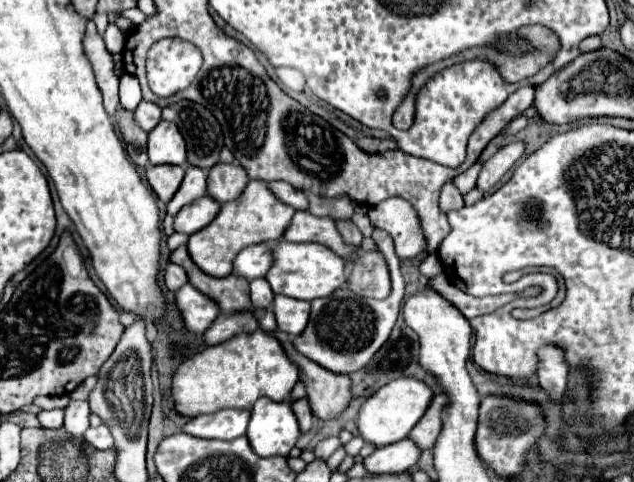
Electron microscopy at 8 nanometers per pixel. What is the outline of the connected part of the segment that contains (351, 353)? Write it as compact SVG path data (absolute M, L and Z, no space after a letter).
M374 229L372 239L378 245L378 249L384 255L388 269L390 269L390 277L392 277L390 297L376 301L376 299L354 295L348 287L340 287L330 297L320 297L320 299L312 301L310 321L308 321L306 329L298 337L294 337L294 347L304 357L316 361L318 365L322 365L334 373L346 375L346 373L358 371L368 365L368 361L374 357L374 353L390 337L390 331L400 313L400 303L404 299L404 277L400 273L400 261L394 253L394 241L390 241L390 235L384 233L382 229Z

